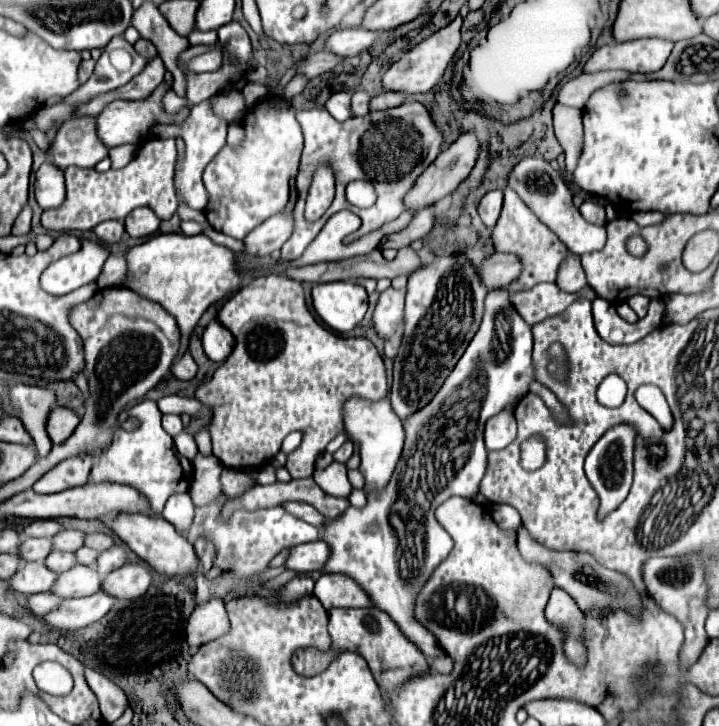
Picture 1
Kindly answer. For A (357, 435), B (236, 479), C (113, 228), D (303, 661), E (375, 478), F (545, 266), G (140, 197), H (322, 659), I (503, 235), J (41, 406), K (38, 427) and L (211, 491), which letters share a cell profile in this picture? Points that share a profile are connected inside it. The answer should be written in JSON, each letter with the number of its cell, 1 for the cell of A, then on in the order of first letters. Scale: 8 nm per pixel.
{"A":1,"B":2,"C":3,"D":4,"E":1,"F":5,"G":6,"H":4,"I":5,"J":7,"K":7,"L":8}

